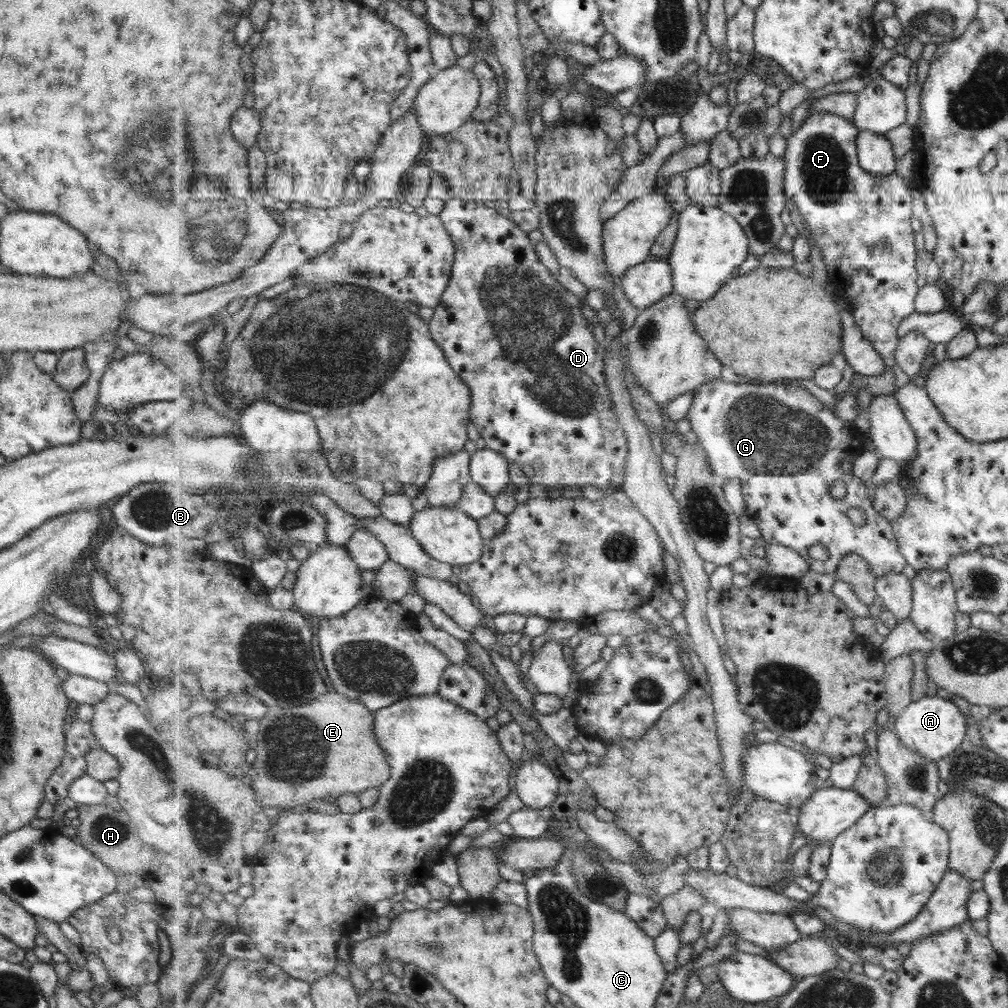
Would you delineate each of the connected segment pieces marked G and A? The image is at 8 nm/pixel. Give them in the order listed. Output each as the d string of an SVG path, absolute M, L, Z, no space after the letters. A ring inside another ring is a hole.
M711 380L709 384L705 384L696 390L693 397L693 403L690 406L686 416L692 430L697 434L701 447L707 451L707 457L709 457L712 471L724 481L729 478L737 478L740 481L741 491L743 494L744 502L746 503L746 512L748 518L752 519L757 525L762 534L762 539L767 543L777 543L793 550L810 564L810 568L820 572L821 574L835 573L840 566L840 562L849 554L858 554L863 556L865 560L871 564L872 571L876 573L878 578L887 576L889 574L899 574L904 572L904 568L909 566L908 561L905 558L904 553L900 551L900 545L896 539L896 533L893 530L891 521L887 520L885 516L876 511L873 500L869 500L869 494L867 494L867 482L861 480L858 476L854 475L854 464L859 458L861 458L866 452L866 434L862 433L853 425L852 422L843 420L838 417L833 411L823 405L823 402L813 396L807 388L798 386L793 383L792 385L786 385L781 383L762 383L759 384L735 384L735 382L725 382L725 380ZM844 481L846 483L847 493L844 498L833 498L831 490L835 486L835 482ZM851 508L860 508L866 514L866 523L860 527L855 526L849 516L847 516L847 510ZM813 544L822 544L828 553L827 560L817 561L809 556L809 546Z
M926 696L921 700L913 701L894 722L894 728L900 739L912 750L920 752L928 760L941 760L953 754L965 737L965 716L961 708L949 699L935 696Z

